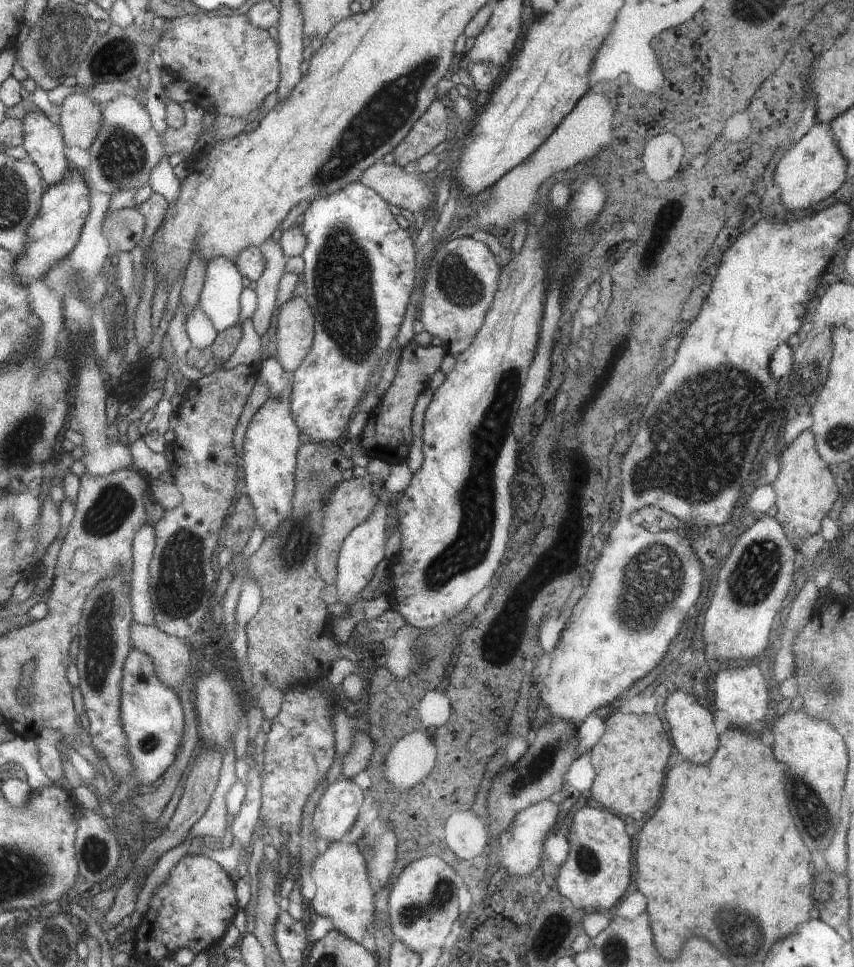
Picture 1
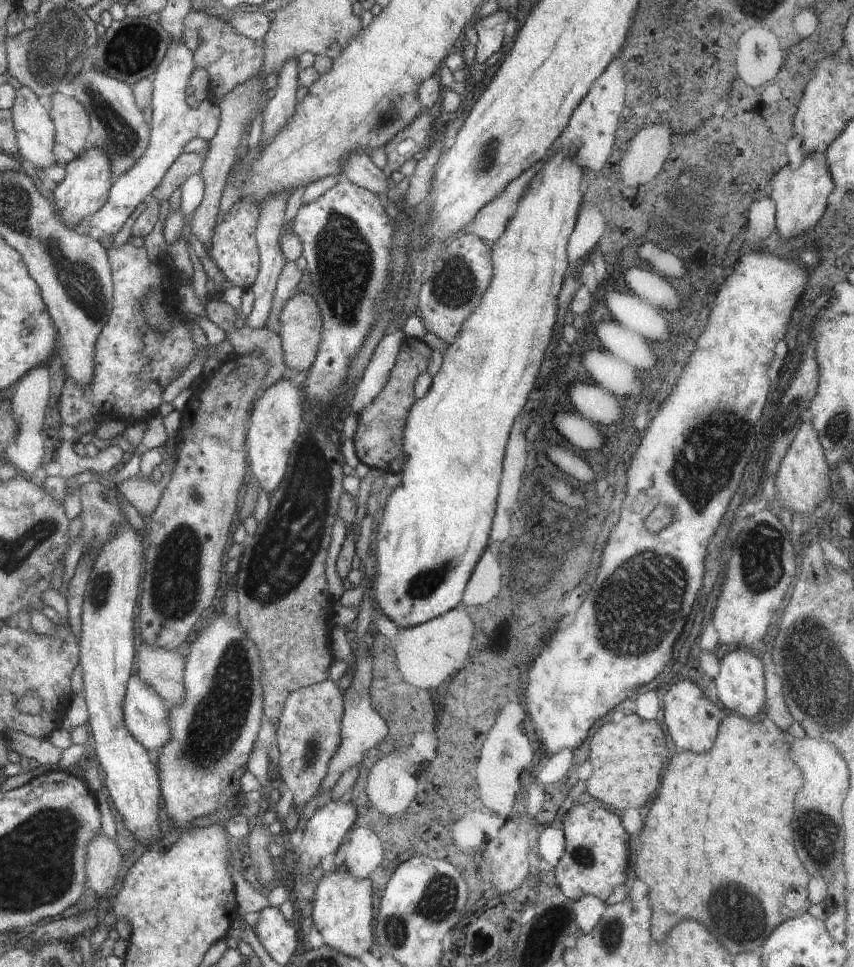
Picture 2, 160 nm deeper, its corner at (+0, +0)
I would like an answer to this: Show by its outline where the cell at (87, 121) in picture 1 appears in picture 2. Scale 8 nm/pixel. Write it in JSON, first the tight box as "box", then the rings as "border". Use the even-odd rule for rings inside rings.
{"box":[49,93,90,154],"border":[[[62,93],[51,95],[49,115],[55,126],[55,142],[80,154],[86,150],[86,136],[90,131],[88,113],[72,96]]]}

